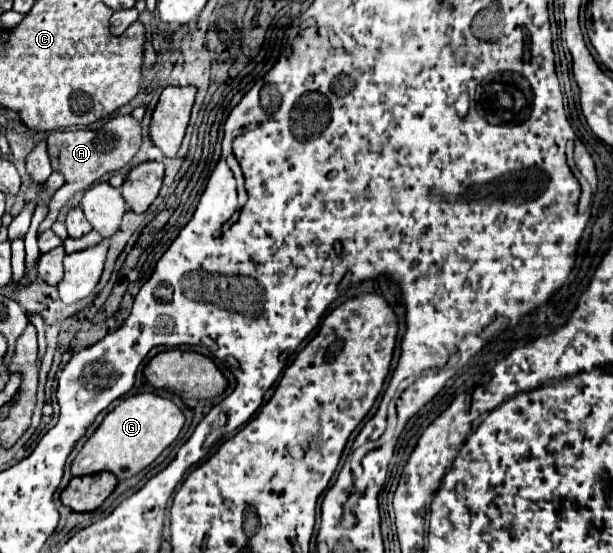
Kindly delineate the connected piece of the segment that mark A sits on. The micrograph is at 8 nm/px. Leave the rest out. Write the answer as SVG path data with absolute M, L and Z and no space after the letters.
M117 115L103 129L97 129L97 131L77 129L77 131L53 131L53 133L49 133L49 137L47 137L49 161L51 161L53 171L61 173L65 177L65 183L51 197L49 213L43 219L43 223L39 225L37 235L51 229L51 225L57 221L57 215L63 209L63 205L67 205L75 193L85 191L89 185L99 181L103 175L125 167L133 159L133 155L137 153L139 145L141 145L141 125L131 115Z

